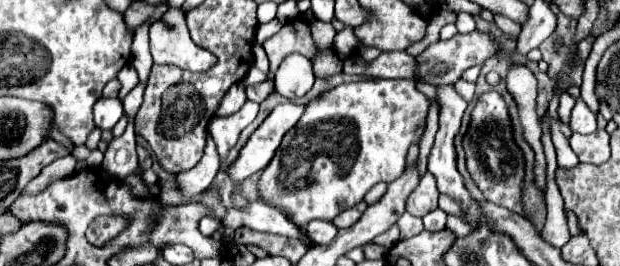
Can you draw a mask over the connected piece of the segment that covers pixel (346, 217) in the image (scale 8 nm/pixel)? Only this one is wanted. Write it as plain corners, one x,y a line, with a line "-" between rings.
365,202
355,204
353,208
349,208
349,210
341,212
341,214
333,220
333,224
335,224
337,228
349,228
349,226
353,226
353,224
361,218
361,214
365,212
365,208
367,208
367,204
365,204

